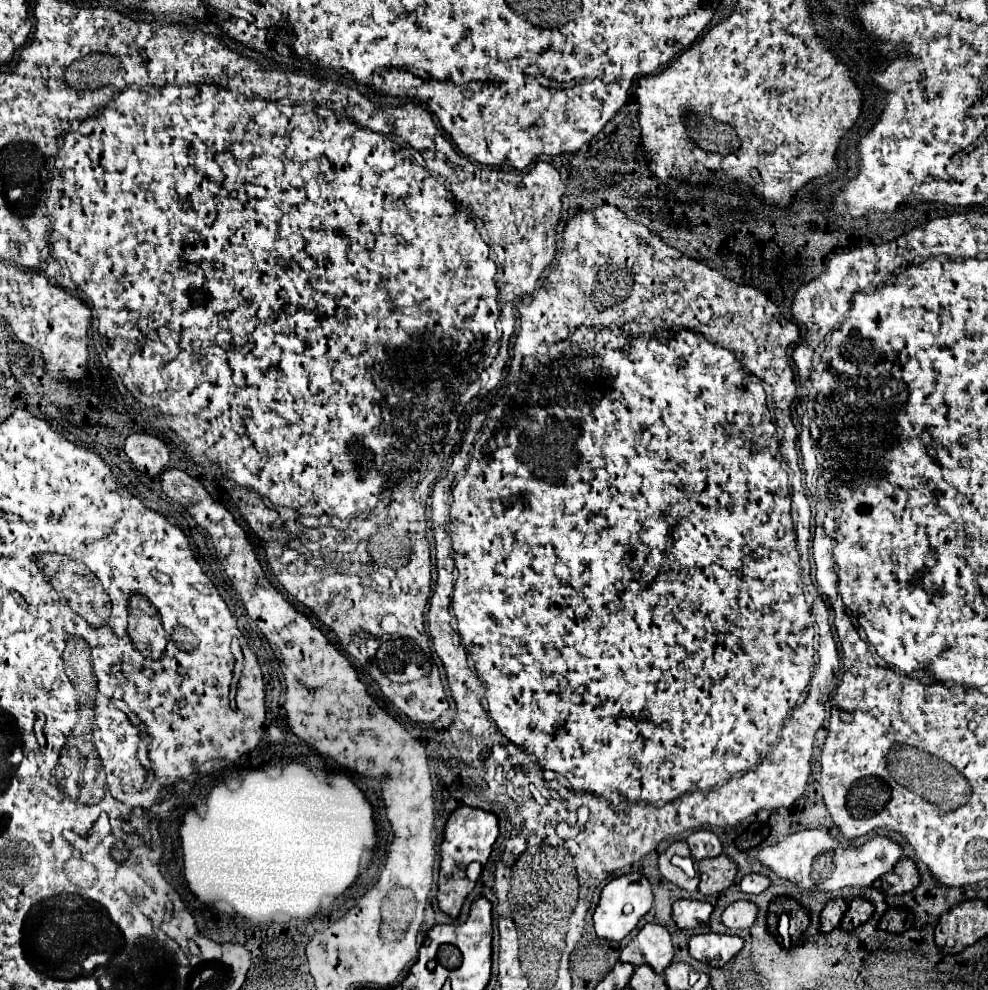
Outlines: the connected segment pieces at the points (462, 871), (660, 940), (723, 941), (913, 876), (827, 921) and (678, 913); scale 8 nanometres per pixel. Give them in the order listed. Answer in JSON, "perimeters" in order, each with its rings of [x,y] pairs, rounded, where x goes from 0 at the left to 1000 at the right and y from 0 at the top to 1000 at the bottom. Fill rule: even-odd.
{"perimeters":[[[[464,815],[457,819],[451,835],[449,835],[449,849],[445,854],[447,872],[445,872],[445,890],[443,890],[443,914],[455,926],[464,926],[470,906],[480,898],[480,892],[472,886],[472,876],[476,870],[493,872],[498,860],[498,854],[504,845],[504,829],[498,821],[480,817],[480,815]]],[[[654,932],[650,936],[650,940],[632,957],[630,965],[628,965],[628,971],[634,971],[634,973],[640,973],[642,977],[646,975],[652,975],[656,973],[664,983],[670,983],[682,969],[682,953],[680,953],[680,944],[674,936],[666,934],[666,932]]],[[[702,944],[698,948],[698,963],[702,969],[721,975],[721,977],[733,977],[741,967],[747,965],[747,961],[753,957],[753,948],[747,944]]],[[[913,866],[905,874],[905,878],[893,886],[893,892],[899,894],[895,898],[899,904],[913,904],[913,902],[923,900],[931,892],[931,880],[923,868]]],[[[842,908],[842,910],[836,912],[836,916],[834,916],[834,920],[832,920],[832,928],[830,928],[832,940],[840,940],[840,938],[848,936],[852,924],[854,924],[856,918],[858,918],[858,912],[860,912],[858,908]]],[[[688,908],[680,916],[684,934],[688,938],[706,938],[709,934],[719,932],[719,924],[723,920],[723,914],[717,910],[704,910],[704,908]]]]}

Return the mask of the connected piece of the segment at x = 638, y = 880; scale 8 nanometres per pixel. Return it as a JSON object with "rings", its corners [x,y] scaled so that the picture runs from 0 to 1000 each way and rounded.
{"rings":[[[636,882],[636,884],[619,888],[609,898],[605,916],[601,920],[601,938],[603,938],[605,946],[607,948],[615,948],[615,951],[632,948],[638,940],[644,938],[646,930],[658,920],[660,912],[662,912],[660,896],[658,896],[656,888],[650,882]]]}

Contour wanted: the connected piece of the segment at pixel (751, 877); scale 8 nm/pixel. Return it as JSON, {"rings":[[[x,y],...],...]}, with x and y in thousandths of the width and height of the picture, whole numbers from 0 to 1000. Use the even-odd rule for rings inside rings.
{"rings":[[[757,882],[751,892],[749,892],[749,900],[753,902],[771,902],[775,896],[779,894],[779,888],[771,882]]]}

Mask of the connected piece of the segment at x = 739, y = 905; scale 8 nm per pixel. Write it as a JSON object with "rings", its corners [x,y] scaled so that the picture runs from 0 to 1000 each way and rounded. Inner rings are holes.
{"rings":[[[743,910],[731,922],[731,932],[739,938],[757,938],[767,928],[767,916],[761,910]]]}

